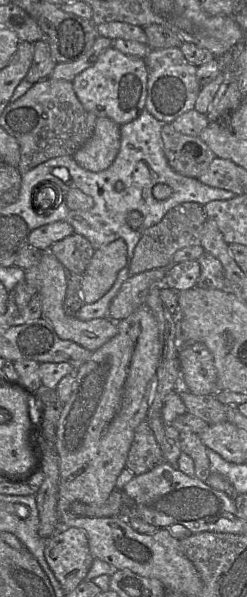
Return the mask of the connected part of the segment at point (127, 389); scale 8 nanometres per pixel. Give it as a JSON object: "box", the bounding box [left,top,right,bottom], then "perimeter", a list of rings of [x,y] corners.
{"box":[56,305,161,527],"perimeter":[[[144,305],[144,306],[140,307],[140,308],[138,308],[137,310],[135,310],[127,318],[125,318],[123,320],[120,320],[120,321],[117,321],[116,325],[117,325],[117,328],[118,328],[117,335],[115,337],[113,337],[111,340],[109,340],[107,343],[105,343],[103,346],[101,346],[98,350],[94,351],[92,353],[92,356],[91,356],[90,360],[87,361],[85,364],[83,364],[79,369],[75,370],[76,377],[75,377],[75,382],[73,384],[73,389],[72,389],[71,395],[70,395],[69,399],[64,403],[62,411],[61,411],[61,414],[60,414],[60,417],[59,417],[58,422],[57,422],[57,426],[56,426],[56,448],[57,448],[58,455],[59,455],[59,468],[60,468],[57,510],[58,510],[58,515],[61,518],[61,527],[62,527],[62,519],[69,514],[69,507],[73,502],[83,502],[83,503],[86,503],[86,504],[101,504],[116,489],[116,487],[115,487],[116,480],[117,480],[118,476],[120,475],[120,473],[123,471],[123,469],[126,468],[126,460],[127,460],[128,452],[129,452],[129,449],[131,447],[132,441],[134,439],[135,429],[137,428],[137,426],[142,421],[147,420],[148,409],[149,409],[150,401],[151,401],[152,395],[153,395],[153,387],[155,385],[157,367],[158,367],[158,363],[159,363],[160,355],[161,355],[161,341],[160,341],[159,329],[158,329],[157,321],[156,321],[154,315],[149,310],[149,308],[146,305]]]}

